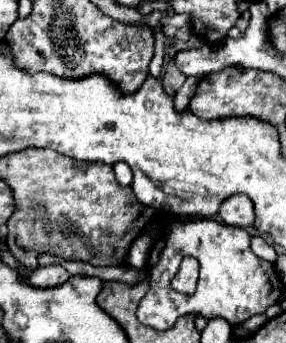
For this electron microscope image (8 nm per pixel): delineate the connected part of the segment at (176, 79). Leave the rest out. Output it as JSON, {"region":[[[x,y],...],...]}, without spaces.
{"region":[[[168,63],[168,65],[166,65],[166,75],[164,75],[164,79],[162,79],[166,93],[168,93],[168,95],[174,95],[174,93],[182,87],[184,81],[186,81],[184,73],[178,73],[176,69],[172,69],[172,63]]]}

